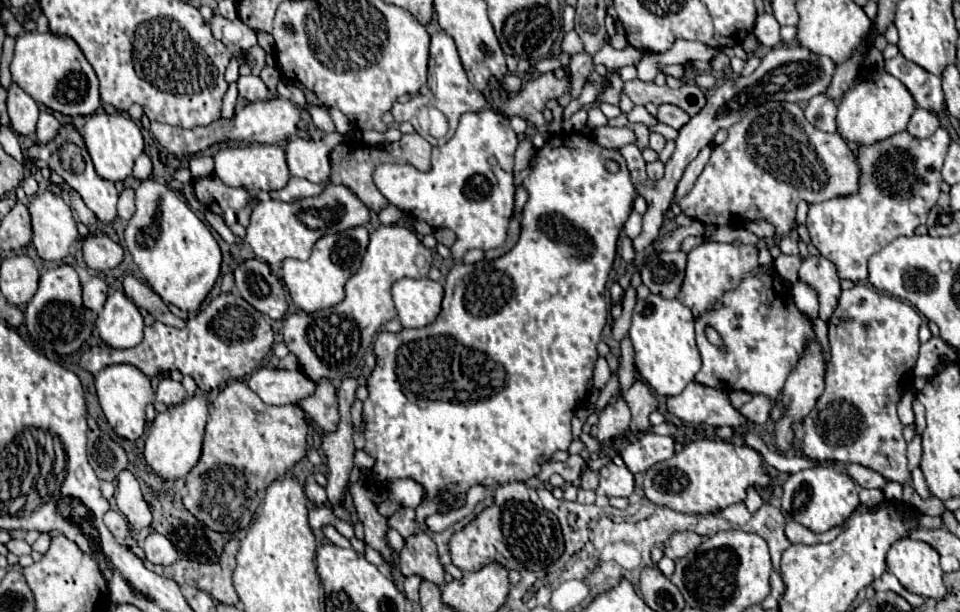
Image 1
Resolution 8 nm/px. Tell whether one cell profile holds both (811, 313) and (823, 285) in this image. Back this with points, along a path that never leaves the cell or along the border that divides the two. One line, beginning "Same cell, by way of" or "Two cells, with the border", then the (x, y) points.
Two cells, with the border (799, 282), (805, 283), (806, 285), (808, 285), (810, 289), (813, 289), (813, 292), (816, 292), (817, 300), (819, 303), (819, 318)

